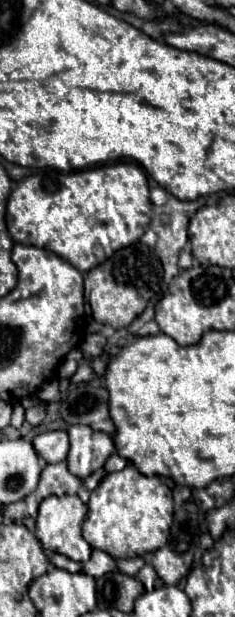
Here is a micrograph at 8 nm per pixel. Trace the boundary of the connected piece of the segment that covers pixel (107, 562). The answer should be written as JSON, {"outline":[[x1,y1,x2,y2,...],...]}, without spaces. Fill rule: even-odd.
{"outline":[[93,551,91,553,91,559,85,561,85,563,79,563,77,567,79,571,87,573,87,575,93,575,93,577,101,577,105,573,111,573,115,569,115,559,103,551]]}

